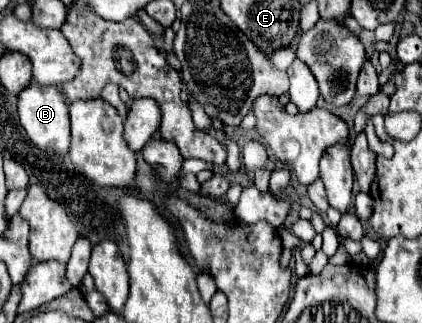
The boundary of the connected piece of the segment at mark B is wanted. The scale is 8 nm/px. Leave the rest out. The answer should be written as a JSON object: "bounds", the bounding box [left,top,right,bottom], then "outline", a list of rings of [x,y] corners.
{"bounds":[19,83,71,155],"outline":[[[31,83],[19,95],[19,121],[25,129],[27,137],[39,147],[49,153],[67,155],[71,147],[71,129],[69,129],[69,113],[63,93],[57,87],[45,87],[39,83]]]}

